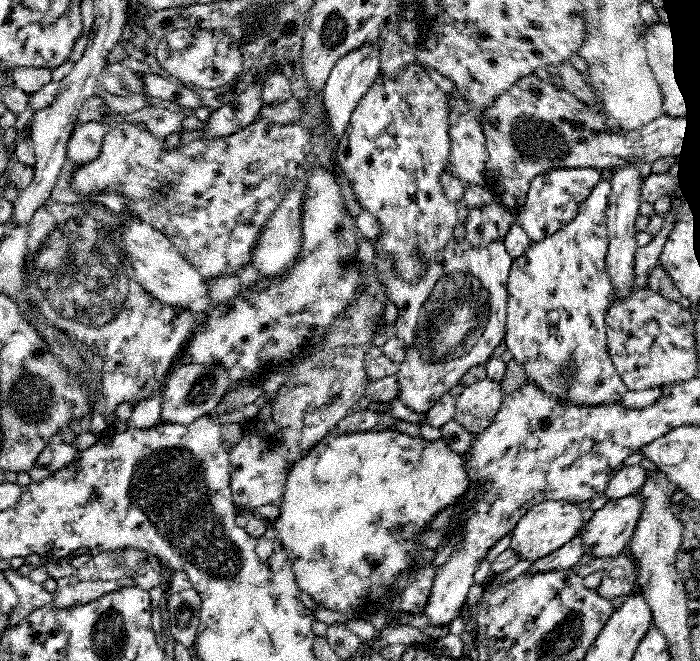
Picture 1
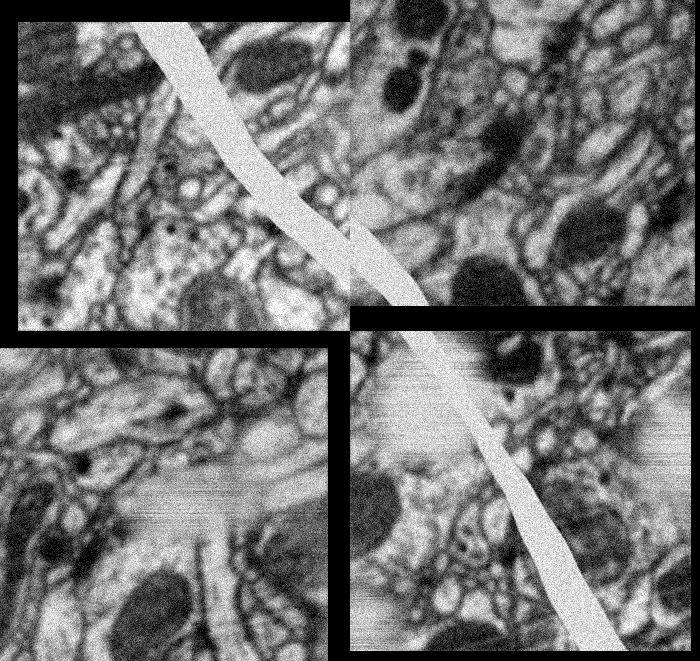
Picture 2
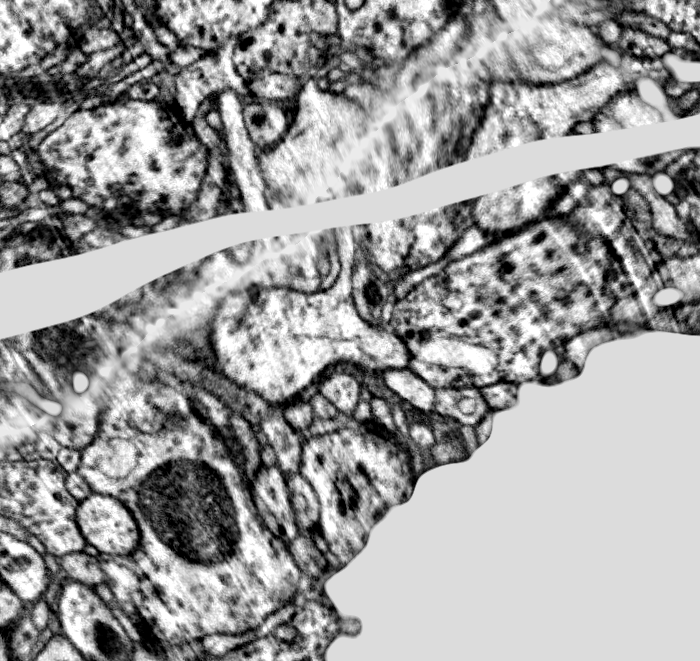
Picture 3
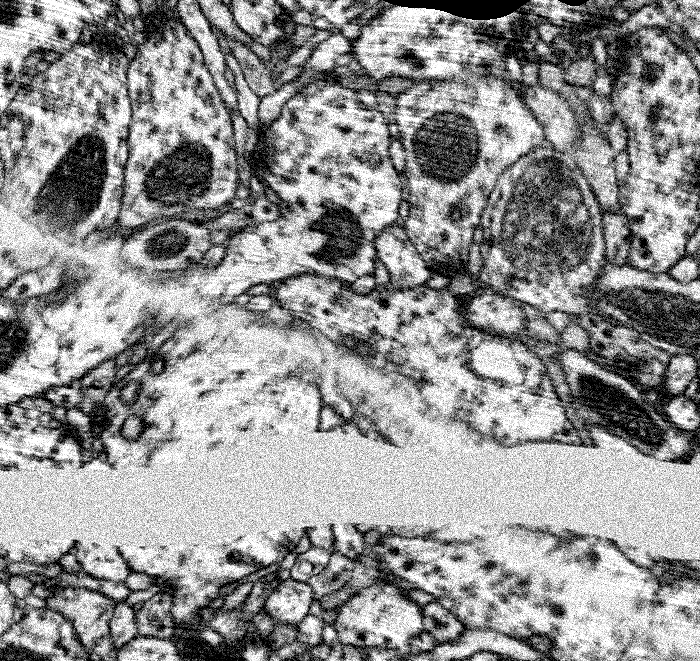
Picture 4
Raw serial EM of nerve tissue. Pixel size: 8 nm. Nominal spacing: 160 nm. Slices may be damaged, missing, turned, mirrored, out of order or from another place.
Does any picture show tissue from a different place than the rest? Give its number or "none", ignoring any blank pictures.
2

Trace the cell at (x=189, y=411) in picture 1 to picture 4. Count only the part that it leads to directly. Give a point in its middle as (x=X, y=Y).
(x=406, y=268)

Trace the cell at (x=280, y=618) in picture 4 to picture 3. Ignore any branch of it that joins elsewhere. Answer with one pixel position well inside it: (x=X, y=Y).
(x=271, y=498)

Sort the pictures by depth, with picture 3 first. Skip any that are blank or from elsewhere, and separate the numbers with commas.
3, 1, 4

